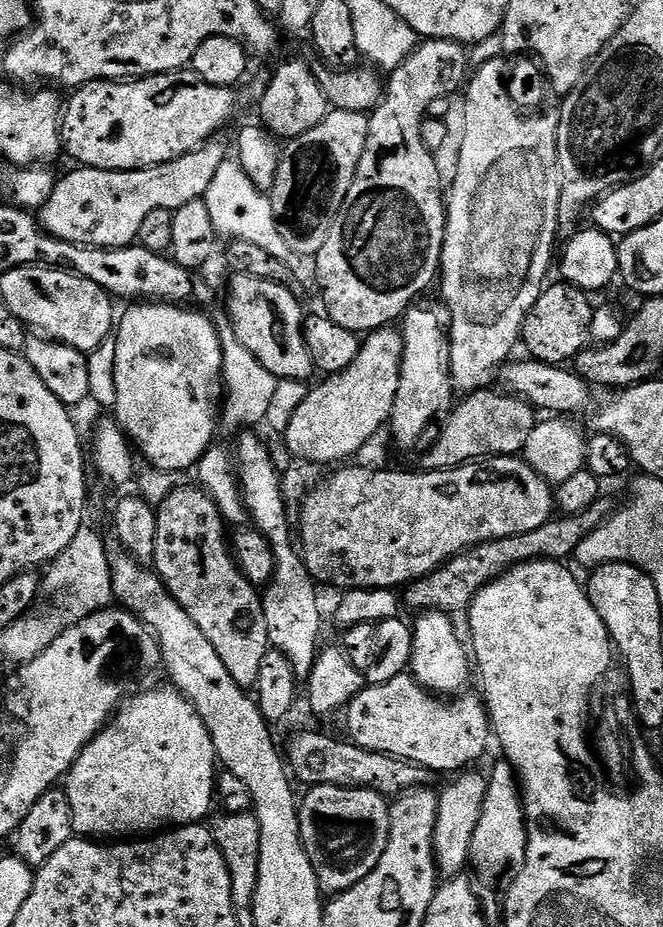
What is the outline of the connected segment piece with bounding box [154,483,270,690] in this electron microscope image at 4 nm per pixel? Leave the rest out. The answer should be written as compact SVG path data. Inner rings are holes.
M193 484L174 489L156 508L158 534L154 537L154 571L178 606L182 606L198 630L206 634L210 646L218 650L218 658L222 658L226 670L230 670L230 678L245 690L252 690L258 682L262 658L266 658L270 650L264 602L257 585L251 584L236 565L230 551L229 533L224 533L223 514L203 487Z

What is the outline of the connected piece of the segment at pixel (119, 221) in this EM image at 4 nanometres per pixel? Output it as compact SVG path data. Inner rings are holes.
M213 138L207 144L200 145L193 152L182 154L165 164L156 164L152 168L139 168L133 172L115 172L97 168L73 167L73 172L61 175L54 186L54 194L39 209L38 220L44 231L71 244L85 244L87 248L127 248L137 243L136 235L142 221L154 210L170 210L186 206L186 202L203 200L218 166L229 159L230 144L224 138Z

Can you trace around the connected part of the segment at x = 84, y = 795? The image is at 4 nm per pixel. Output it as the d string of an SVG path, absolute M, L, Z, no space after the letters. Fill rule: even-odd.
M167 687L129 695L116 709L111 721L73 762L66 777L66 791L70 798L72 831L77 837L128 838L133 834L148 834L165 826L203 821L204 815L211 810L218 788L214 742L196 713L196 707L175 687Z

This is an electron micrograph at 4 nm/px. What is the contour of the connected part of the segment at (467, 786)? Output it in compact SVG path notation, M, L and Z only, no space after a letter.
M465 770L455 777L453 784L439 789L438 818L434 826L434 850L436 851L436 866L439 875L444 878L456 878L470 864L472 855L472 839L474 830L478 830L478 820L482 818L482 804L486 802L488 777L482 771Z

